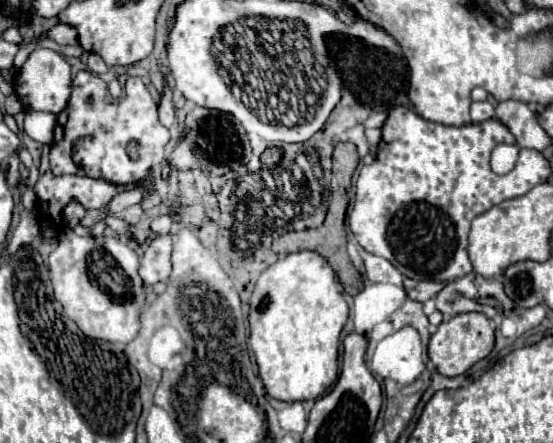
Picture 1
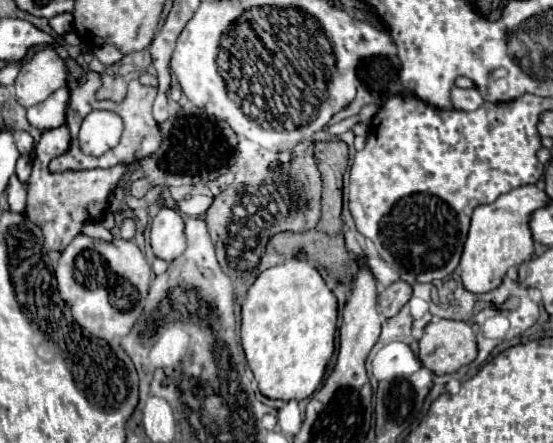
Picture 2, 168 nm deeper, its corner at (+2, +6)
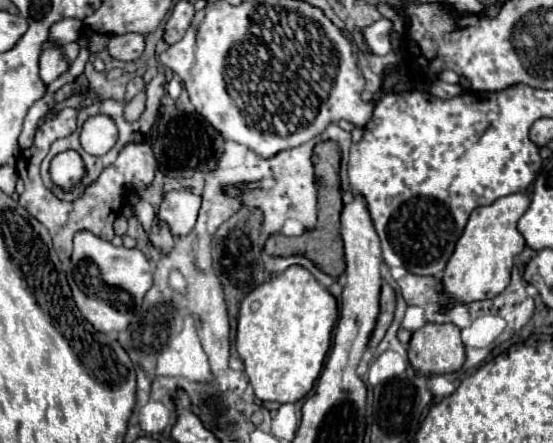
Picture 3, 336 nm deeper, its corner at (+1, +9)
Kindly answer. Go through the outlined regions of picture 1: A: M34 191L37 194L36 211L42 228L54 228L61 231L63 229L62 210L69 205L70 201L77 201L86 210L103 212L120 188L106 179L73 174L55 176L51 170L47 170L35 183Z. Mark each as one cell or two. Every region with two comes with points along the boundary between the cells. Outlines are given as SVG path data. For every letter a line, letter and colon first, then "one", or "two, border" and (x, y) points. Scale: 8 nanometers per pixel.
A: one

